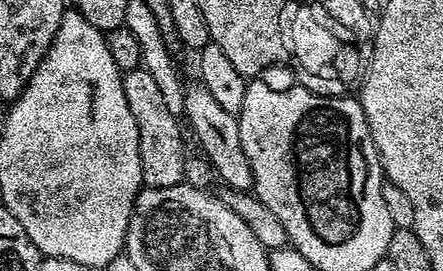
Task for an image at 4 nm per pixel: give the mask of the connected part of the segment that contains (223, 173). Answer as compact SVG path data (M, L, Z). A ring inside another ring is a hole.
M198 81L188 82L183 88L182 118L185 123L187 119L186 126L189 131L191 126L204 157L211 162L212 169L219 174L220 181L226 184L225 187L232 191L251 191L255 186L253 169L249 165L249 157L245 157L245 149L241 149L238 118L221 109L221 105L217 105L217 100L213 98L213 93L209 93L209 89L205 89Z

